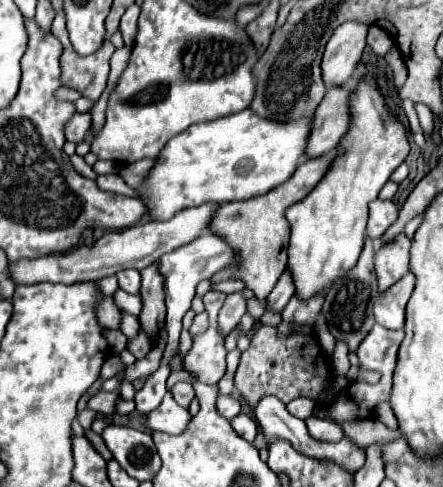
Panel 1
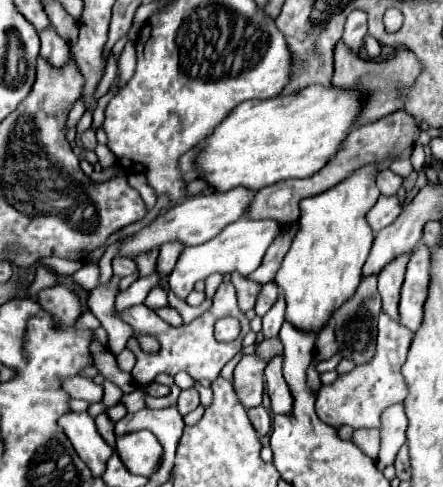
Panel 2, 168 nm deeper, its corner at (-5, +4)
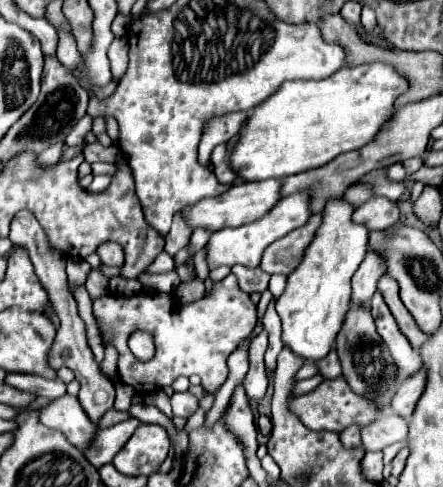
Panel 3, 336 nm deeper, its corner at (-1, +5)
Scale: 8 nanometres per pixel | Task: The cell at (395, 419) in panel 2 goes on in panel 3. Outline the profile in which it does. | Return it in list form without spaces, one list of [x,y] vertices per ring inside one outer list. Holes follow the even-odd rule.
[[[422,367],[418,373],[414,373],[412,377],[404,379],[400,383],[400,389],[394,395],[390,409],[400,417],[412,417],[414,407],[416,407],[420,395],[424,393],[424,385],[426,385],[426,369]]]

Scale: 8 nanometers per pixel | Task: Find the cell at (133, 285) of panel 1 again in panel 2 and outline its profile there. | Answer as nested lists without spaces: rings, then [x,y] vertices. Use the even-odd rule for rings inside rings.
[[[116,258],[116,260],[112,260],[112,268],[114,268],[116,276],[130,276],[130,274],[138,272],[136,262],[130,260],[130,258]]]

